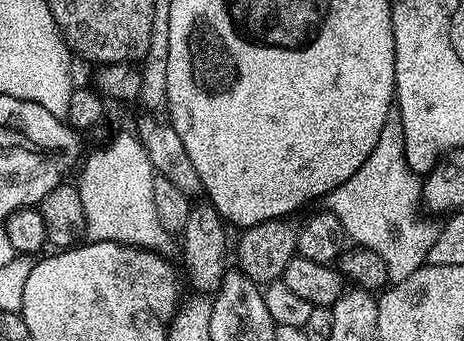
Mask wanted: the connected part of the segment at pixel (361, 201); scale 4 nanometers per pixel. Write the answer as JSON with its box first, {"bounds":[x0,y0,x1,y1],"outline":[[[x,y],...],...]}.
{"bounds":[325,114,439,283],"outline":[[[391,114],[363,166],[325,198],[328,211],[339,218],[346,235],[358,247],[373,250],[387,262],[392,283],[410,277],[426,263],[429,248],[439,231],[436,225],[419,218],[422,181],[409,168],[405,151],[401,117]]]}

